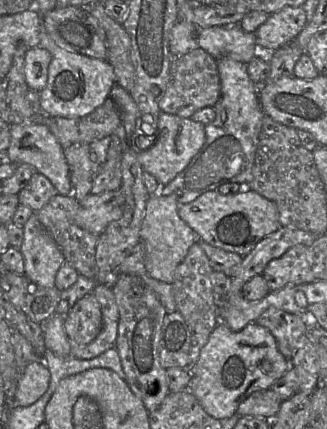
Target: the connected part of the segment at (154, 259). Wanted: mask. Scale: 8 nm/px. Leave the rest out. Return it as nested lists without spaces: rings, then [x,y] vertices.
[[[149,196],[140,230],[140,242],[145,245],[145,268],[153,279],[172,283],[176,268],[186,257],[190,247],[197,242],[198,235],[178,214],[179,196]]]

